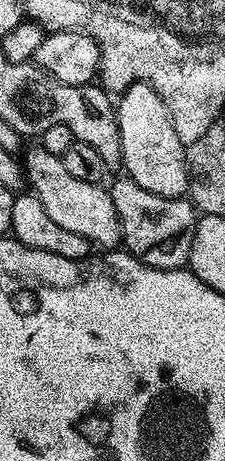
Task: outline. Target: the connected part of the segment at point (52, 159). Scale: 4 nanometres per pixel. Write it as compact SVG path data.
M34 147L34 152L29 152L23 159L23 172L30 184L32 195L43 202L43 208L59 226L72 230L75 234L83 234L89 240L90 245L113 250L122 243L121 218L115 208L115 202L111 202L108 187L101 184L83 182L79 178L71 178L63 166L63 162L55 154L47 154L43 147Z

